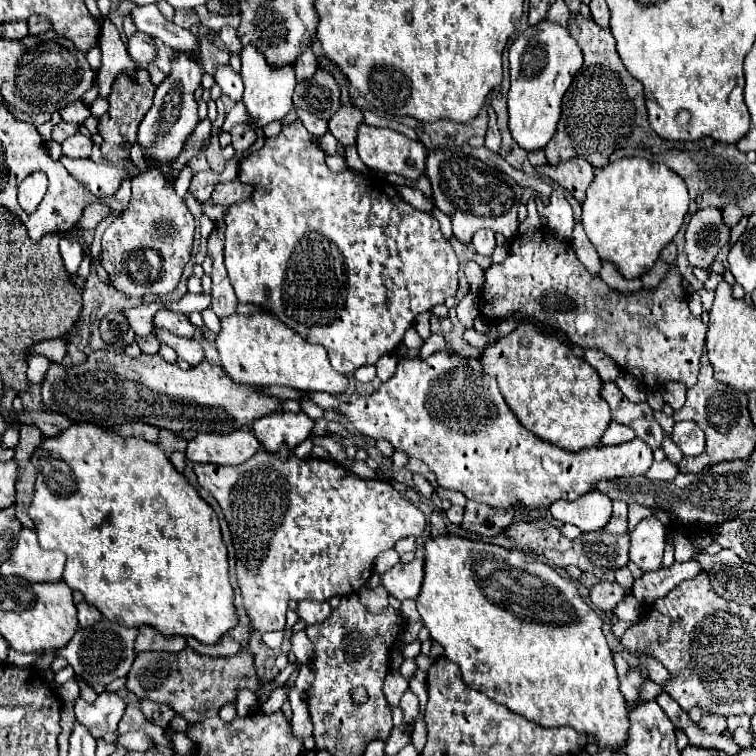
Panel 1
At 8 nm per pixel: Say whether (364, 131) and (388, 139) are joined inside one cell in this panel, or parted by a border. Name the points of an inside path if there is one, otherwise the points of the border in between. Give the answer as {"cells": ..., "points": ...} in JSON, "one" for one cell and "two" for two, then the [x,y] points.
{"cells":"one","points":[[376,135]]}

